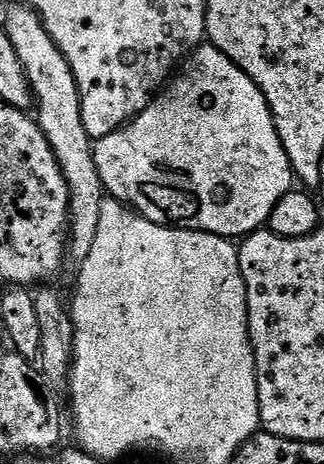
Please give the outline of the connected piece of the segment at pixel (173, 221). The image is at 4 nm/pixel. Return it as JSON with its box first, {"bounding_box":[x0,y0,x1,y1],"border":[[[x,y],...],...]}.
{"bounding_box":[93,42,295,238],"border":[[[208,42],[193,49],[180,71],[168,81],[164,91],[154,96],[152,102],[134,120],[129,121],[125,127],[116,128],[111,134],[100,137],[93,145],[93,157],[95,166],[99,170],[99,178],[103,182],[106,193],[112,199],[121,201],[122,204],[132,208],[134,212],[145,216],[156,224],[195,228],[199,232],[210,232],[226,238],[244,238],[250,232],[264,229],[268,225],[269,216],[275,210],[275,206],[295,184],[293,167],[287,158],[287,150],[279,138],[277,127],[273,121],[273,112],[269,109],[269,104],[265,101],[265,96],[259,90],[259,86],[239,65],[231,62],[231,58],[227,58],[227,54],[223,54],[215,45]]]}

